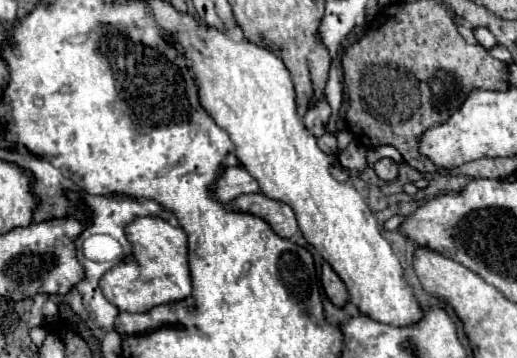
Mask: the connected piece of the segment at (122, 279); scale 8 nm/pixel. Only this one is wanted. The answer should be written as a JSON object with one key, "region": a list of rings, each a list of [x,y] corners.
{"region":[[[136,218],[128,228],[128,240],[132,242],[134,250],[132,256],[114,266],[110,272],[106,272],[100,280],[100,288],[110,304],[116,304],[120,312],[146,312],[152,310],[154,306],[168,304],[168,302],[180,302],[186,300],[192,294],[192,276],[190,276],[190,266],[188,266],[188,236],[182,228],[170,226],[162,218]]]}

